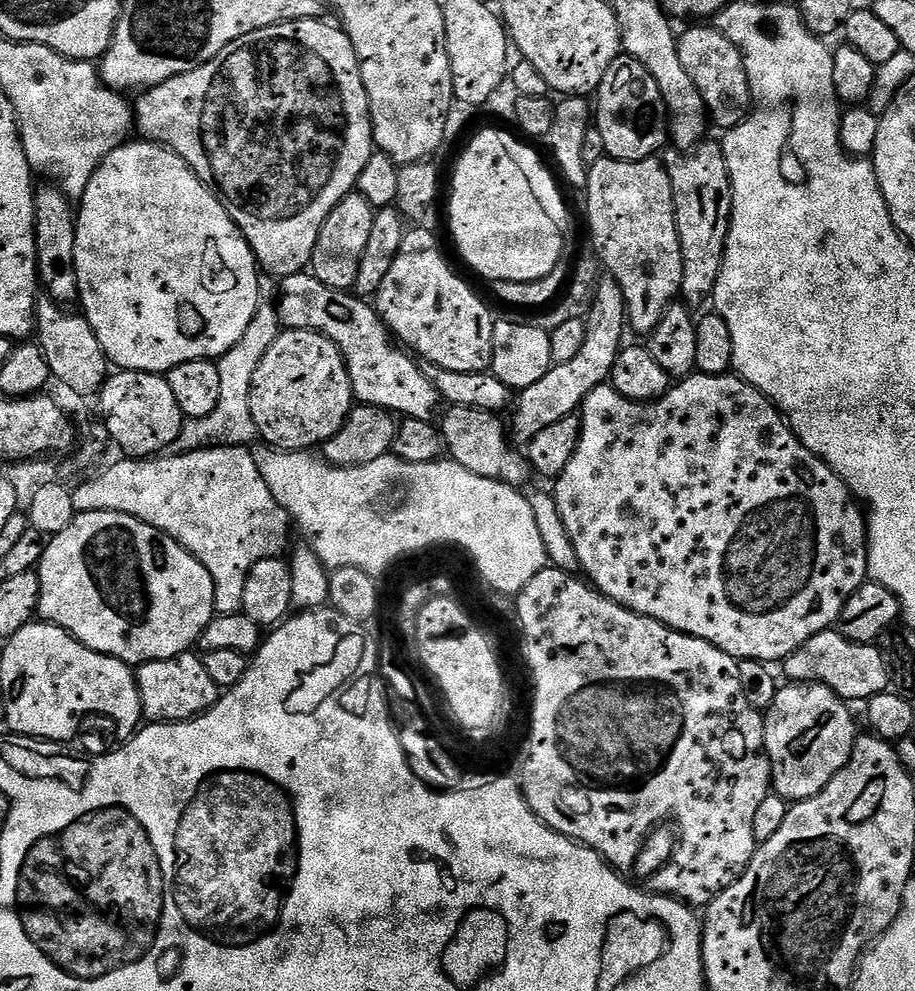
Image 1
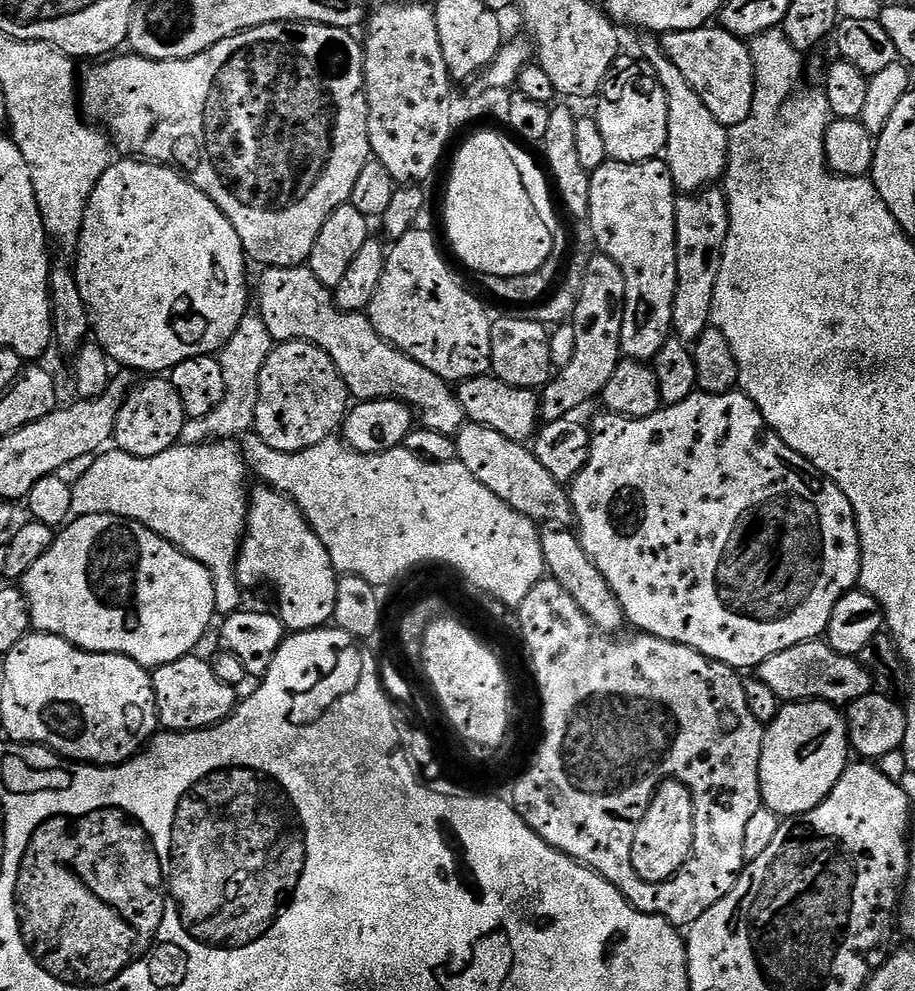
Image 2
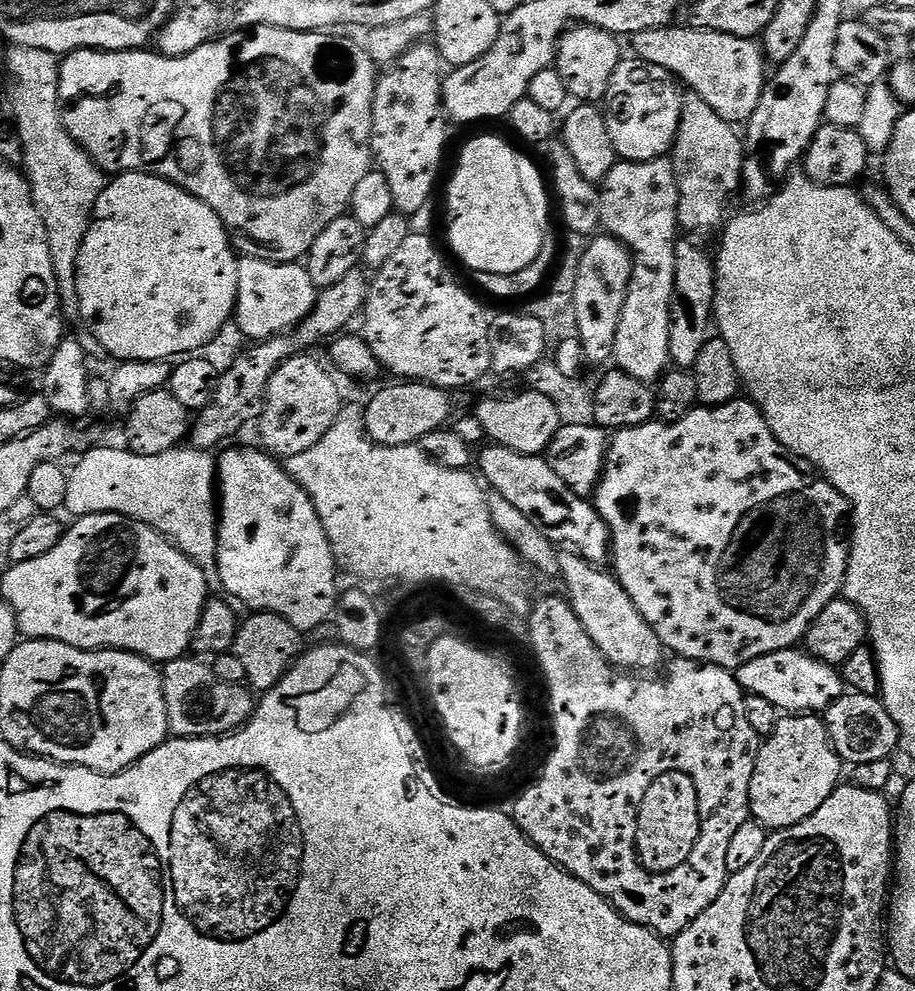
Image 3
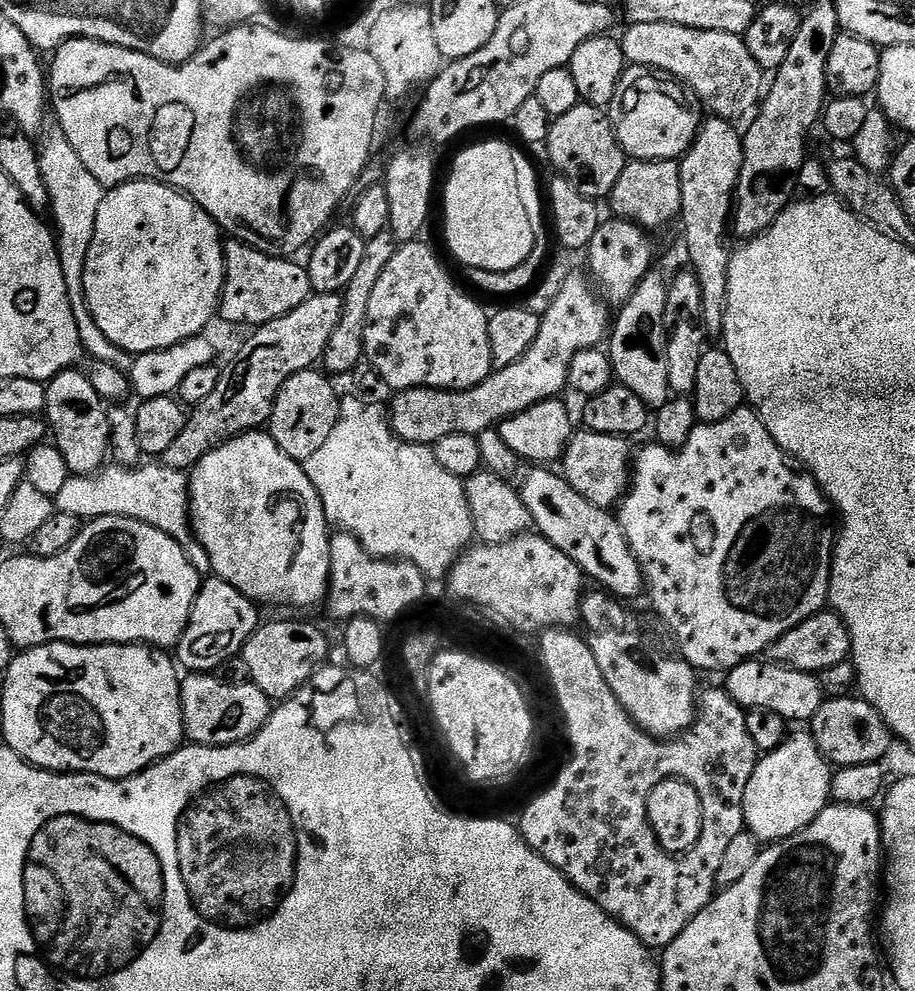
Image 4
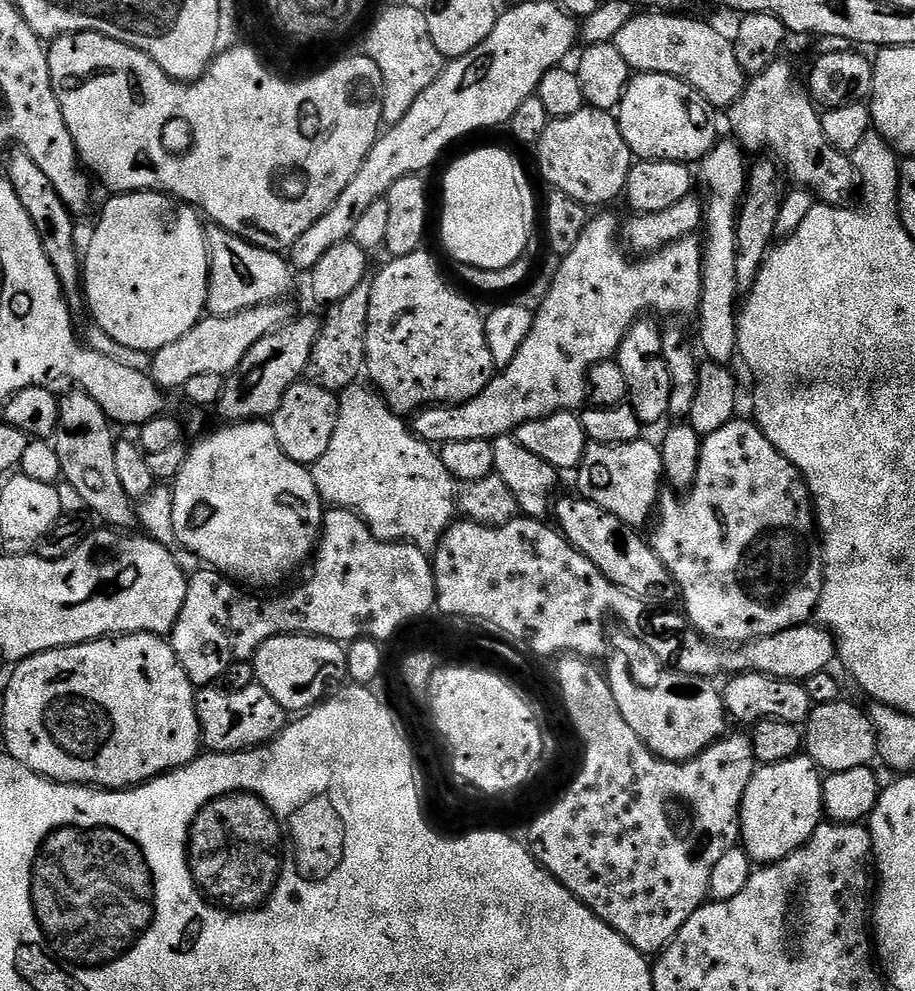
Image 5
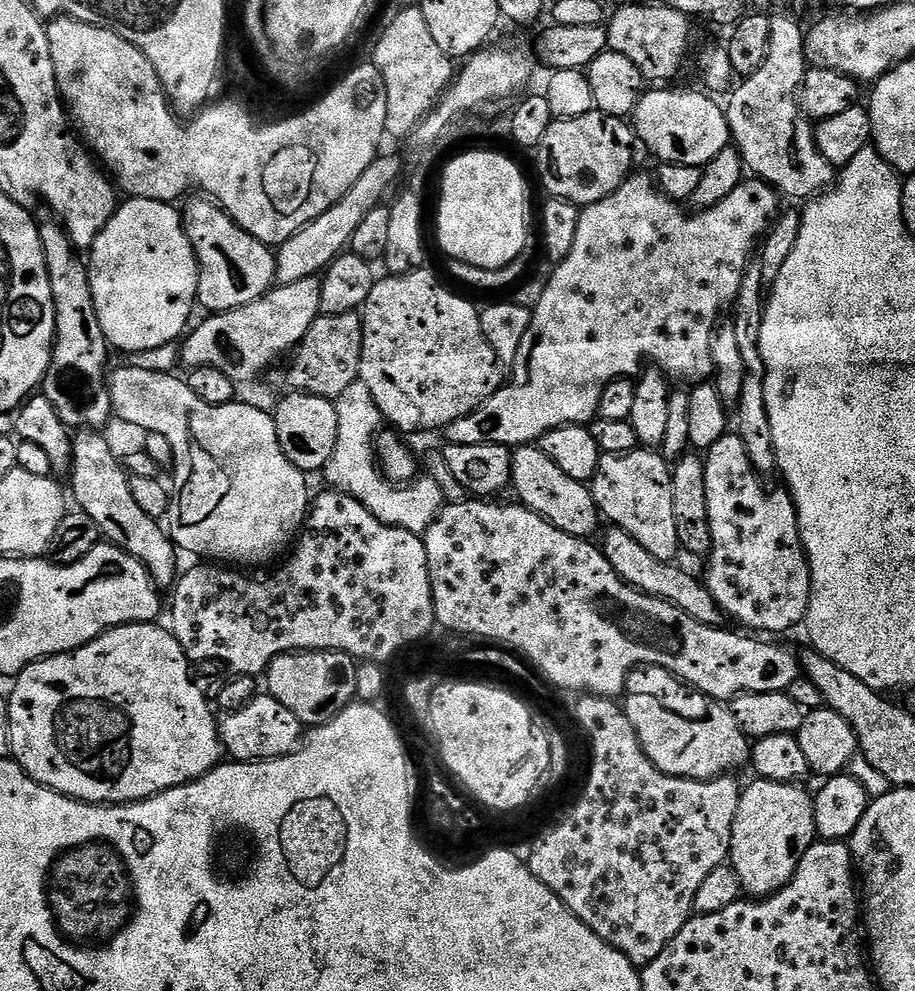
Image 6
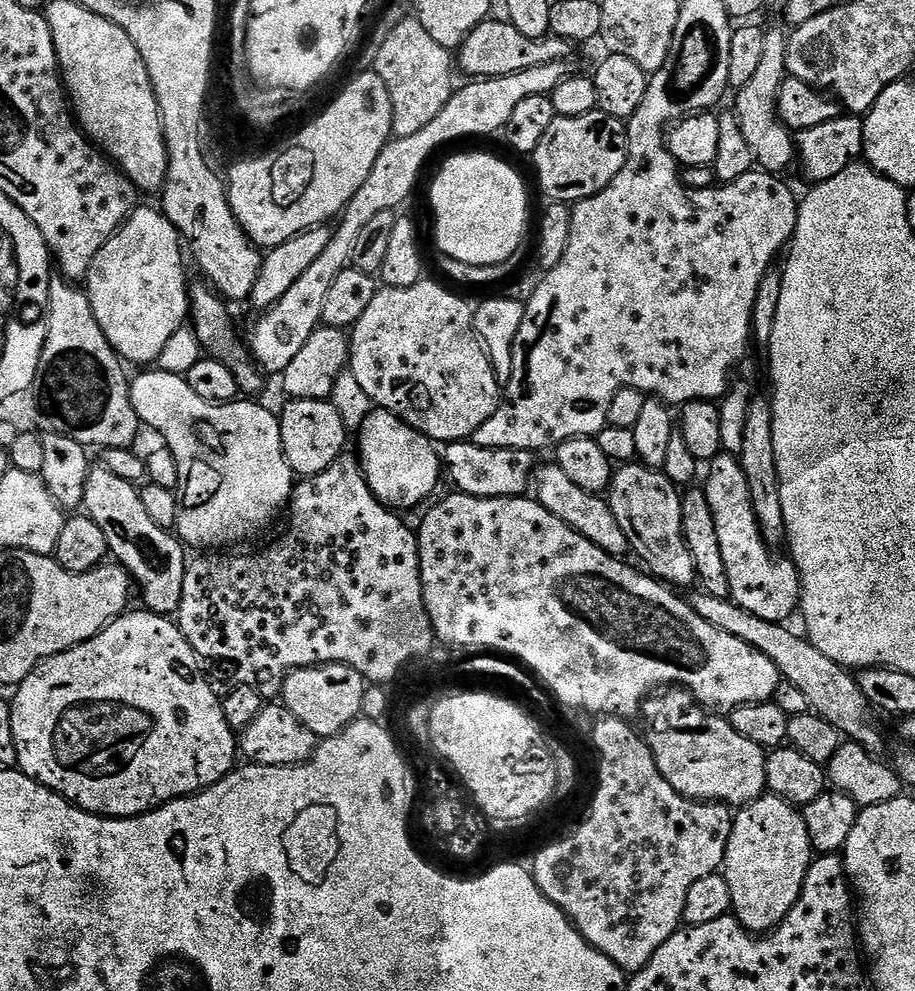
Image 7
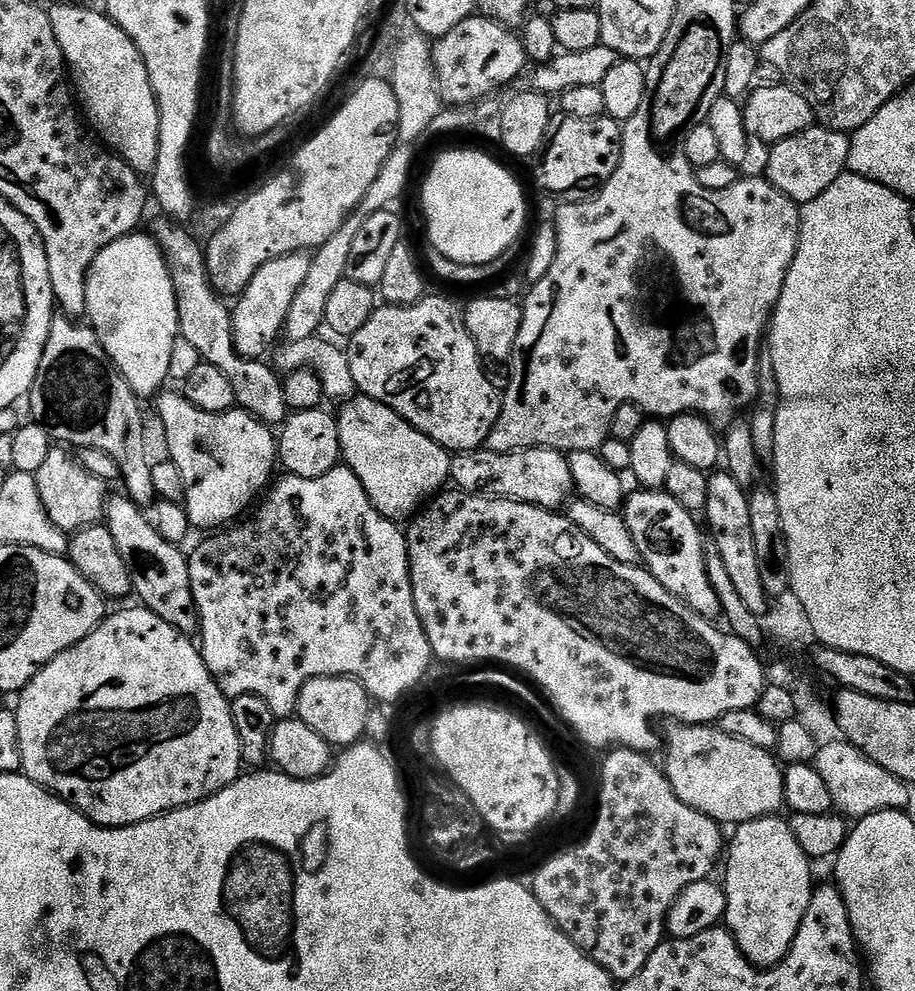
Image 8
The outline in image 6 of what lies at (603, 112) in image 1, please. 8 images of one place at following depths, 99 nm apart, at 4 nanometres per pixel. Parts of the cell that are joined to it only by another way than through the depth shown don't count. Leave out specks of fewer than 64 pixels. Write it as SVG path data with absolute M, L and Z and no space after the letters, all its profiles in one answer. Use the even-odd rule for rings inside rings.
M672 86L653 87L656 88L653 92L652 89L645 91L640 97L630 117L634 135L657 156L657 161L701 169L730 146L732 132L728 128L727 111L721 105L719 108L707 91L668 87Z

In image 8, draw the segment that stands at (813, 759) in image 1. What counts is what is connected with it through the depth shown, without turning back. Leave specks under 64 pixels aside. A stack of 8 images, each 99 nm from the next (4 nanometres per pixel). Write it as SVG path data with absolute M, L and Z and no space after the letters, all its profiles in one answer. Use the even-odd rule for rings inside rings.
M769 814L766 816L756 816L752 820L747 820L745 824L735 825L734 831L736 832L726 844L726 864L728 860L728 869L724 872L724 880L722 879L722 887L726 894L726 910L724 911L723 923L726 925L729 932L732 933L733 938L736 940L736 945L742 950L742 954L752 964L757 967L772 967L788 956L790 946L794 942L794 938L798 934L798 926L806 918L808 907L812 901L812 893L814 891L814 883L812 884L812 868L814 868L813 861L808 859L808 855L802 850L802 846L798 842L798 838L794 834L791 823L787 819L783 820L783 815Z

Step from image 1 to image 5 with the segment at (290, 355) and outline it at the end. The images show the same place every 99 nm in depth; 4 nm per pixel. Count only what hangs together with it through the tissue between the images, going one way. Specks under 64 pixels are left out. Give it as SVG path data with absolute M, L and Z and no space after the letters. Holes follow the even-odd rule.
M301 382L290 386L282 398L282 406L270 418L274 434L278 438L278 446L290 459L305 466L311 466L326 454L326 446L330 446L330 438L334 438L334 426L338 426L337 393L322 390L322 386L311 382Z

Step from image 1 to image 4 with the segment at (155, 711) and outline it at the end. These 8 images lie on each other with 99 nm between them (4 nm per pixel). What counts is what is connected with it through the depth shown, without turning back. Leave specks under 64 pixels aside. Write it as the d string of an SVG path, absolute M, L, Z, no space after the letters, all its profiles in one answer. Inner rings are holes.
M188 674L180 681L180 697L182 698L182 718L184 734L191 743L201 744L207 748L224 748L227 744L242 744L251 740L268 721L274 711L273 701L268 699L258 686L251 682L242 686L224 684L216 674Z

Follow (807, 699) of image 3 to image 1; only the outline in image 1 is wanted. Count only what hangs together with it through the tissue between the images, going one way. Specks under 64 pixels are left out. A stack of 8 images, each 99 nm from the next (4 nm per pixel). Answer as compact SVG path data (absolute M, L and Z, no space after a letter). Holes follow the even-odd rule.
M839 630L814 634L814 638L798 646L794 654L782 661L782 668L791 683L821 684L834 690L834 694L838 694L845 702L867 702L890 688L886 658L881 654L879 647L875 643L859 644L847 640Z

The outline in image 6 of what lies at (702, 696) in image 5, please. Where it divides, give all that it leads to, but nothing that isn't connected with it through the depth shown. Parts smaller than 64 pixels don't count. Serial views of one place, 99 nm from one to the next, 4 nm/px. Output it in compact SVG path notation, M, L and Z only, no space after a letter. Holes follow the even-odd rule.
M636 692L622 707L634 726L644 753L658 770L687 780L712 780L716 776L731 773L749 763L750 740L734 722L731 707L720 702L709 703L704 720L691 720L672 708L667 708L656 696L648 692Z

